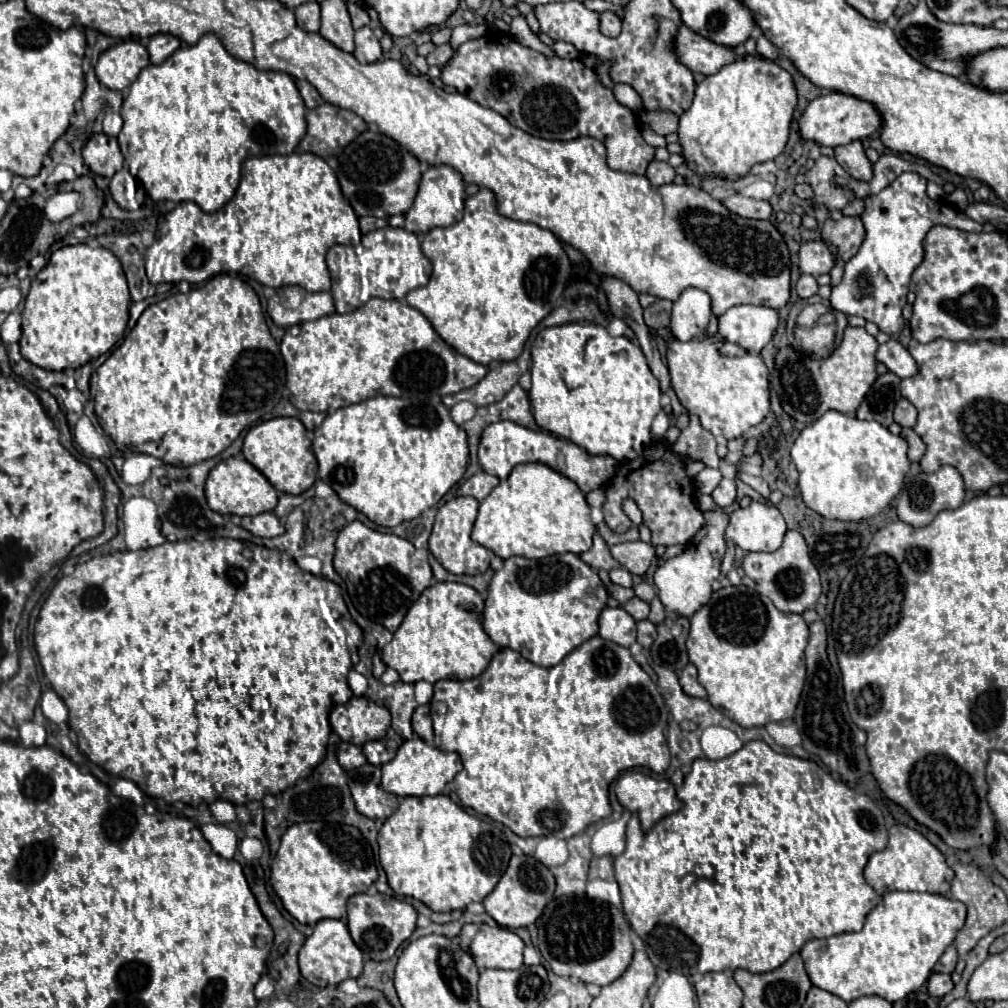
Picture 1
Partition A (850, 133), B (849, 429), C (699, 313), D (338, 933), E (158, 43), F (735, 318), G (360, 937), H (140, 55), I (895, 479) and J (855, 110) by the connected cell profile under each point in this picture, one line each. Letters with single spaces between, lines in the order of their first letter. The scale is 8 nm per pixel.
A J
B I
C
D
E
F
G
H

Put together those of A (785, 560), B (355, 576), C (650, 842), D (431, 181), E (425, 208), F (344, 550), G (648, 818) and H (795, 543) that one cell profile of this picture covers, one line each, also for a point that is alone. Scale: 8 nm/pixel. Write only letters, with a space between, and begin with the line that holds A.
A H
B F
C
D E
G

